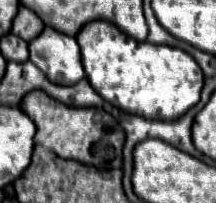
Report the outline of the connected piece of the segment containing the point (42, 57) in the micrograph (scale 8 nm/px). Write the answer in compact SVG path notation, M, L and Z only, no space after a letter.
M46 27L34 41L28 43L30 61L58 85L74 85L84 79L80 49L74 37L68 37L52 27Z

